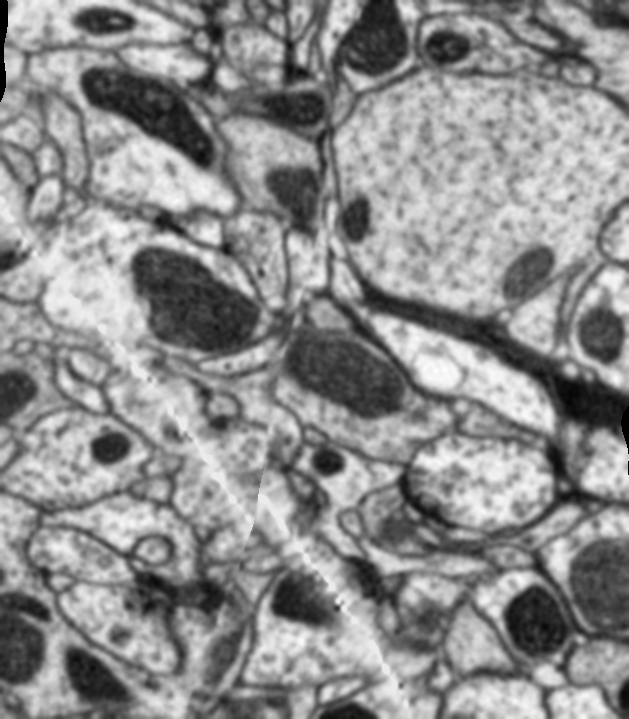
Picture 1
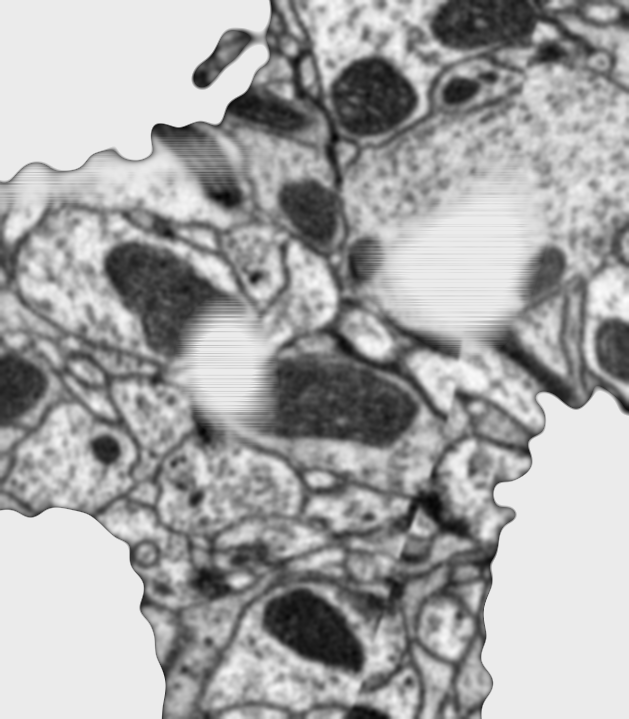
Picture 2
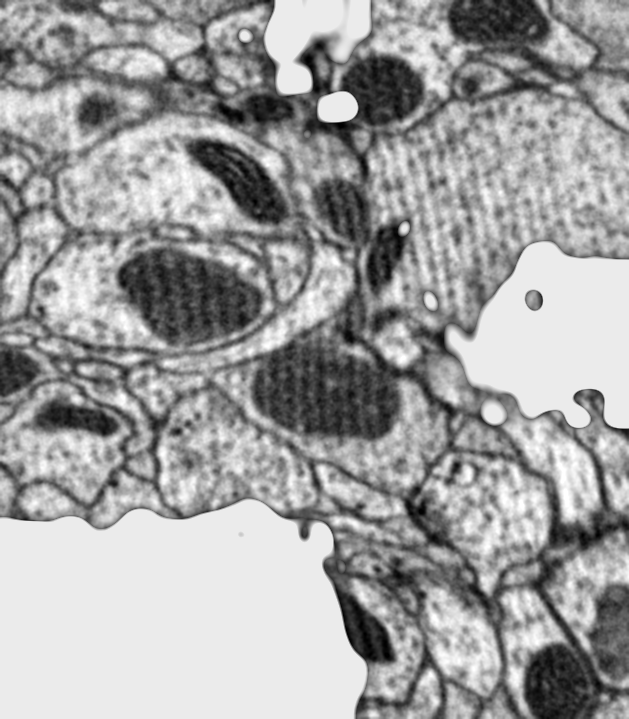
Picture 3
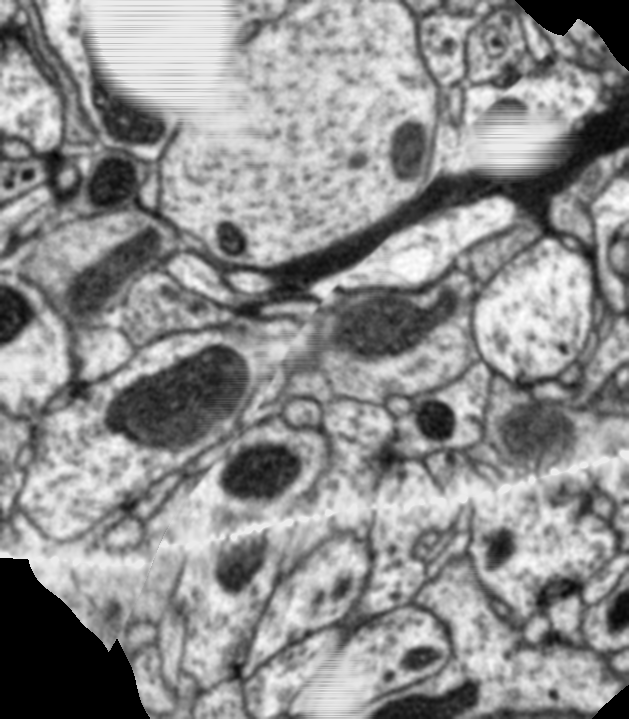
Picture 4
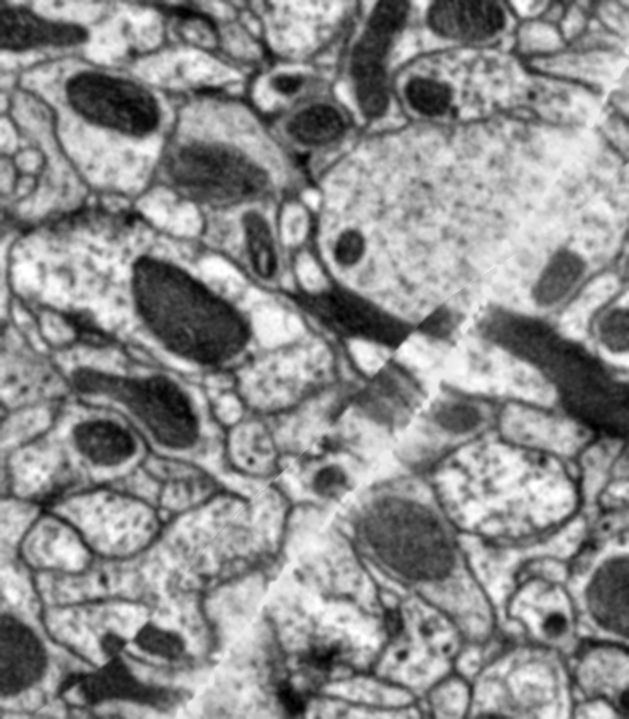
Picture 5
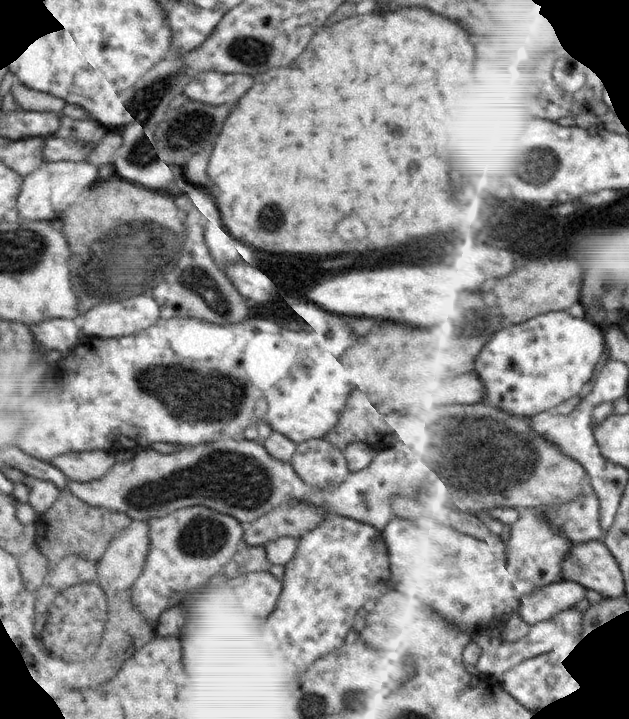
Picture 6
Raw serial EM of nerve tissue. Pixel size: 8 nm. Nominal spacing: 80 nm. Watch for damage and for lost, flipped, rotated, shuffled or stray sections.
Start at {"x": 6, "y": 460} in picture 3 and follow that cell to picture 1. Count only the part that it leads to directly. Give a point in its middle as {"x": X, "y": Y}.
{"x": 72, "y": 458}

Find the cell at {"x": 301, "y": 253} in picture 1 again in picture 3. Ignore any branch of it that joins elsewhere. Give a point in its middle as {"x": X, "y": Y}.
{"x": 332, "y": 289}

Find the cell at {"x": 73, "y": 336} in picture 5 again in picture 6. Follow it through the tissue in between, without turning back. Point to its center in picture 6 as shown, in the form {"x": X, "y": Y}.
{"x": 83, "y": 466}

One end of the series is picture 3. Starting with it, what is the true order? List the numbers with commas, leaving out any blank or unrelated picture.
3, 2, 1, 4, 5, 6

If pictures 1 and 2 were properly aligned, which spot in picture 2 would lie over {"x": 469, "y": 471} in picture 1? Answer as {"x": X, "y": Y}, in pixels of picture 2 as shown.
{"x": 490, "y": 478}

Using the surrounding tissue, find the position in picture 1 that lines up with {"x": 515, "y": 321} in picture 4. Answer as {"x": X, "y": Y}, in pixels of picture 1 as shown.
{"x": 462, "y": 472}

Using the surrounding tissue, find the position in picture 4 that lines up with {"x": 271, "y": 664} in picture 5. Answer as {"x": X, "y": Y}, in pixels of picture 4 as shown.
{"x": 520, "y": 621}

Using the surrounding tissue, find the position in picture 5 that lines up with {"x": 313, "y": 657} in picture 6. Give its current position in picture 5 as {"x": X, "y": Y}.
{"x": 140, "y": 603}

